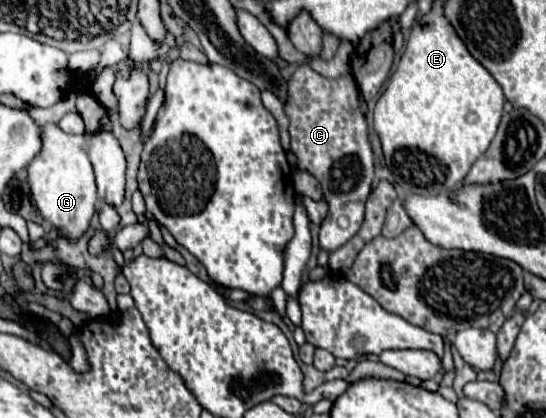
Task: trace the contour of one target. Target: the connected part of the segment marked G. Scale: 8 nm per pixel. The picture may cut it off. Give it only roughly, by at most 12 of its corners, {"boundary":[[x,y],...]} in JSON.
{"boundary":[[42,128],[32,198],[68,242],[98,202],[84,136]]}

